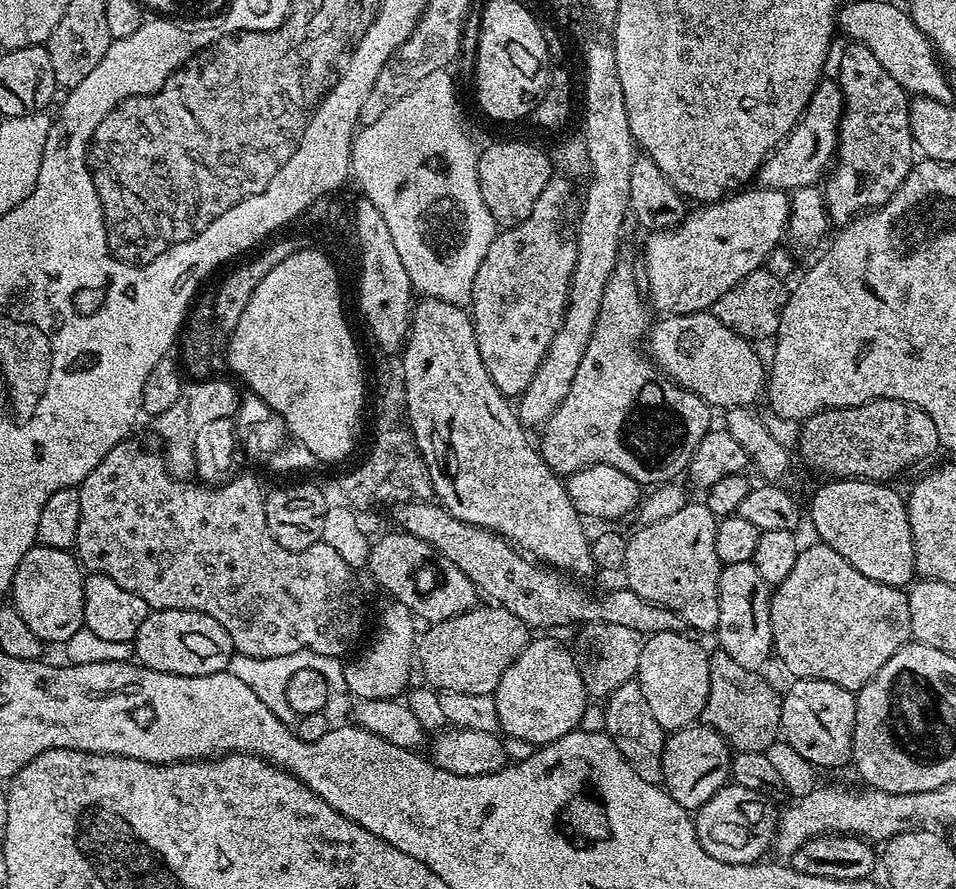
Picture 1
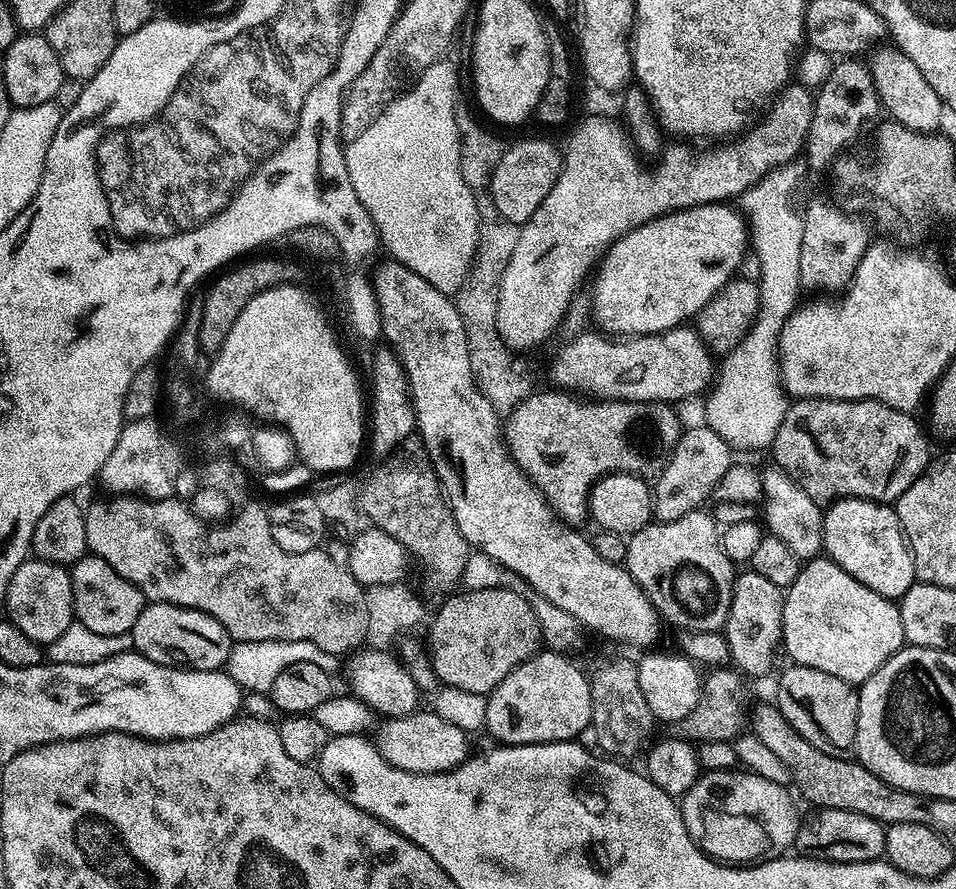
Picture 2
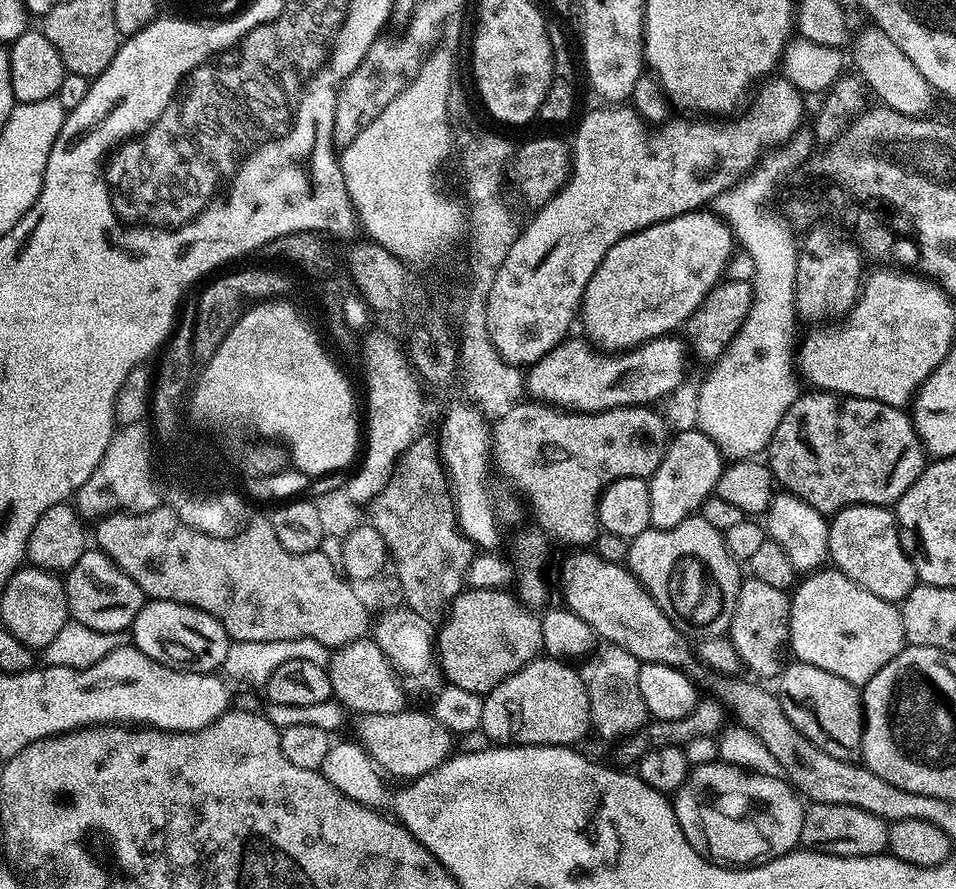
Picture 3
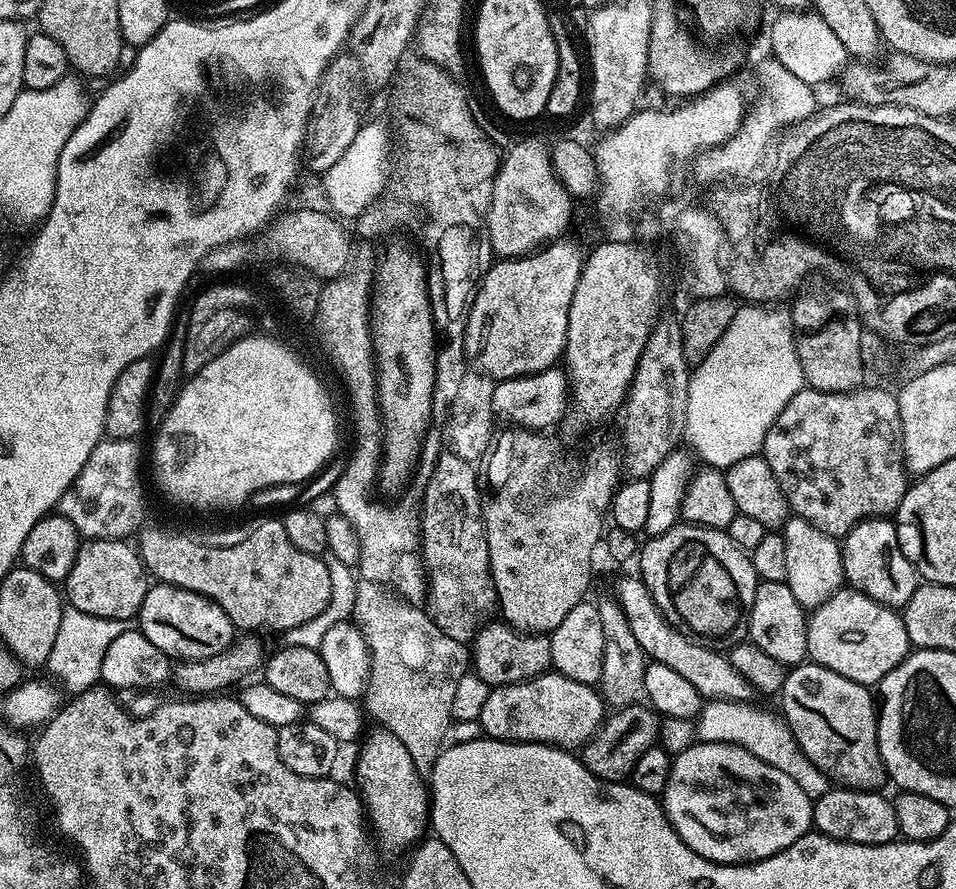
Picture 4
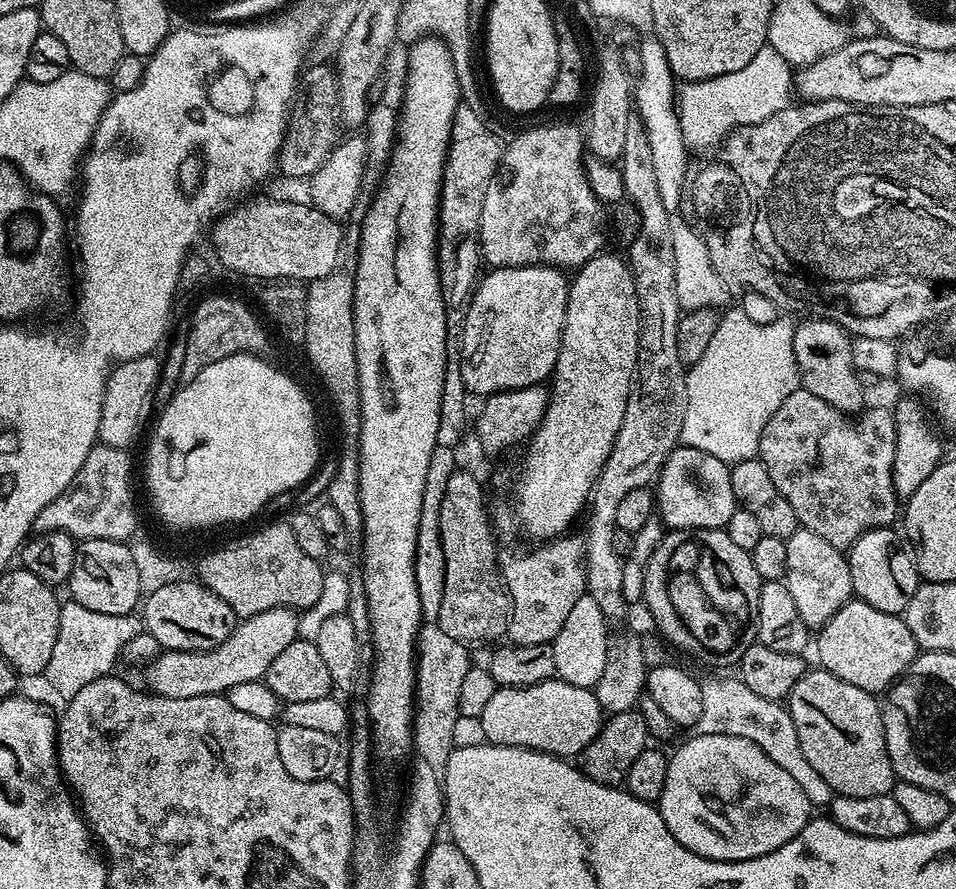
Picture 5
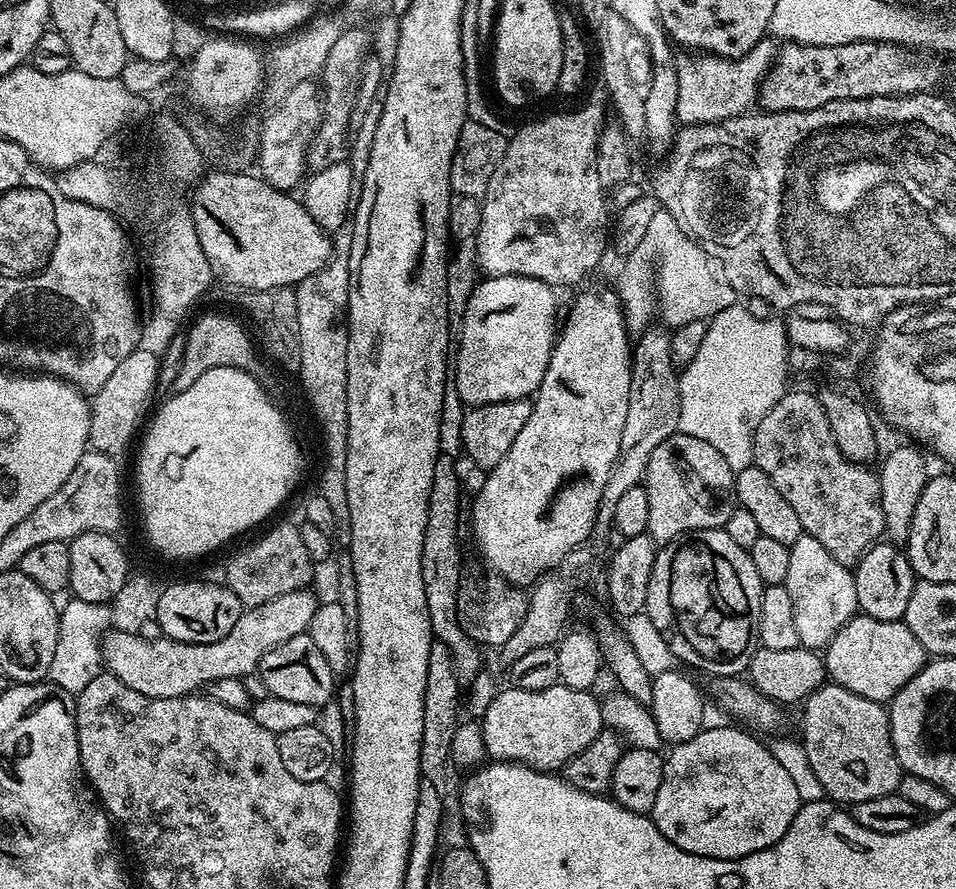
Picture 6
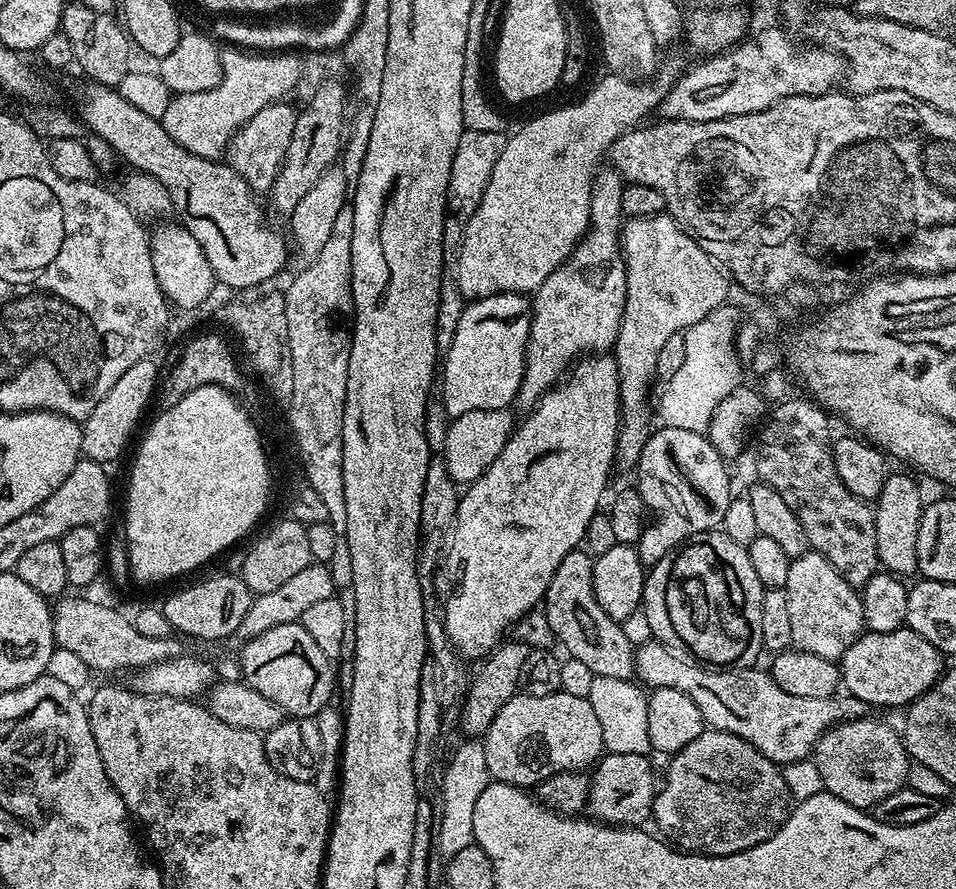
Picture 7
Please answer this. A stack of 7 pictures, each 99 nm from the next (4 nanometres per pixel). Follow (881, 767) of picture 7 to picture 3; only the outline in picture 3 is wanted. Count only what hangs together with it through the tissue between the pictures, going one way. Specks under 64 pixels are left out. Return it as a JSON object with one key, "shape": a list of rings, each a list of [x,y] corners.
{"shape":[[[792,662],[781,671],[778,677],[778,695],[782,710],[786,710],[786,718],[794,722],[794,726],[814,746],[818,746],[826,754],[830,754],[839,760],[859,761],[862,756],[861,748],[864,738],[864,705],[862,692],[859,687],[846,678],[838,678],[838,674],[830,674],[830,670],[822,670],[813,664]]]}

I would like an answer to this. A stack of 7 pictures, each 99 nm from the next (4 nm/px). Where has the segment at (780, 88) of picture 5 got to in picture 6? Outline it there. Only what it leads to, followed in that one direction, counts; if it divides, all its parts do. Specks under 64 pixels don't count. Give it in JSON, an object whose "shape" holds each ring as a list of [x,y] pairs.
{"shape":[[[765,38],[757,42],[754,50],[739,60],[723,58],[696,58],[688,54],[677,55],[678,102],[676,120],[681,125],[718,124],[732,116],[742,116],[758,96],[758,85],[763,80],[772,61],[776,59],[778,44],[775,39]]]}

